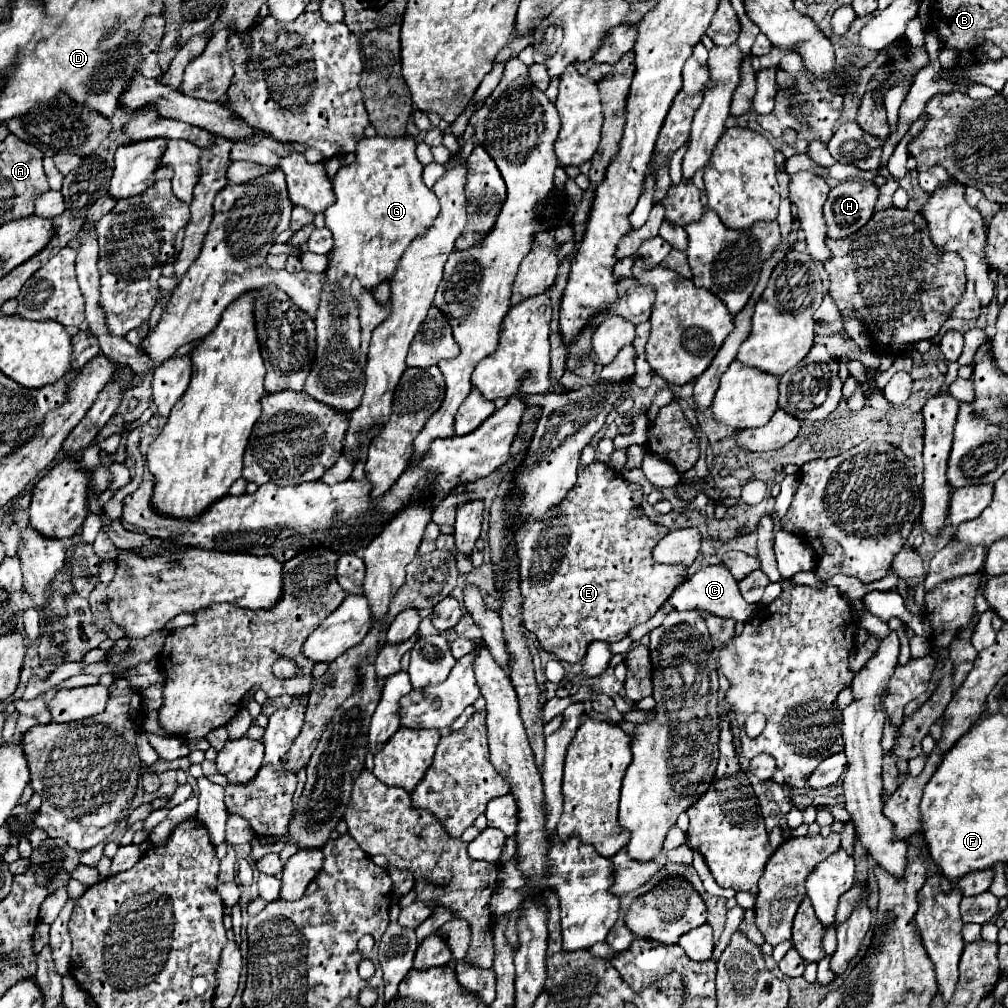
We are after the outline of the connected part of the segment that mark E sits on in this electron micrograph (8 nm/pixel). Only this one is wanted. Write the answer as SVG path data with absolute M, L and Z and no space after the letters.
M603 461L581 465L575 487L561 503L561 517L557 515L557 507L543 519L527 517L523 531L515 541L517 555L521 559L519 585L523 595L523 625L535 633L543 651L573 665L585 657L591 641L599 639L617 643L627 637L633 627L649 621L671 597L675 587L687 579L687 569L679 565L663 565L653 559L653 547L669 533L669 529L651 523L647 515L633 515L633 509L643 503L643 487L623 479Z

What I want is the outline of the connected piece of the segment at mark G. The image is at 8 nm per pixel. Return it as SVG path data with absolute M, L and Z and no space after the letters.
M365 137L357 145L357 161L351 165L343 165L335 179L333 179L333 191L337 201L325 211L327 229L333 233L333 249L329 253L329 265L325 269L327 283L321 291L319 309L315 313L315 325L317 325L317 353L315 363L311 367L311 373L305 381L305 393L313 399L317 399L323 405L329 405L341 413L353 413L353 409L361 403L363 397L363 385L365 385L365 365L367 365L367 353L361 351L361 325L359 325L359 305L349 295L353 277L359 279L361 287L369 293L375 293L377 285L383 281L391 281L397 269L397 263L409 243L417 237L421 237L435 217L439 215L439 201L435 193L423 185L423 165L419 165L415 157L415 139L403 137L403 139L389 139L389 137Z

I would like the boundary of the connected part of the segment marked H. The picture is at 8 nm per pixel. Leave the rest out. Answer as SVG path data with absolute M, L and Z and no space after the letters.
M851 179L829 191L823 205L827 237L845 239L857 233L873 215L879 189L871 179Z

